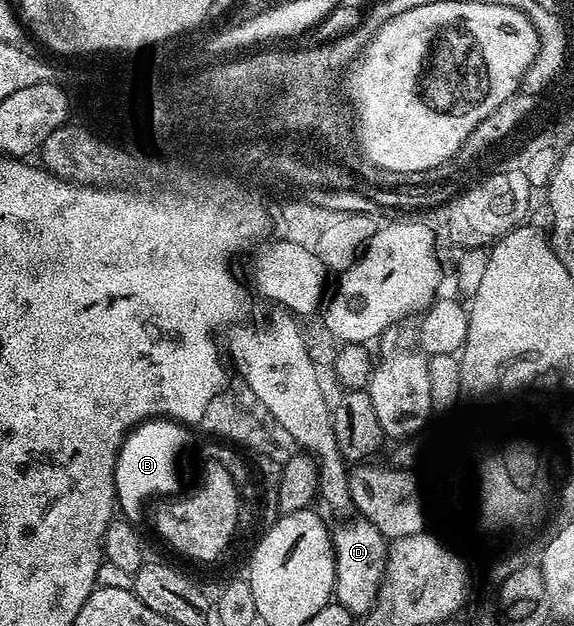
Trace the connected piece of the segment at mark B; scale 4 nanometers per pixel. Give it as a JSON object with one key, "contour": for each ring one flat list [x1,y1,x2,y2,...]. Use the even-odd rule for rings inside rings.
{"contour":[[150,419,135,426,127,434,114,466,115,499,121,515,127,522,141,523,144,502,150,496,168,496,175,493,176,460,189,442,190,434,185,425,173,419]]}

